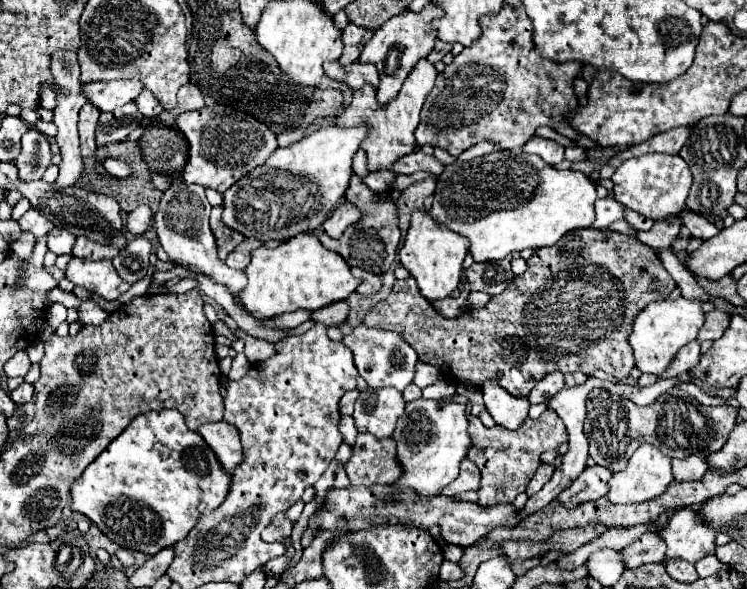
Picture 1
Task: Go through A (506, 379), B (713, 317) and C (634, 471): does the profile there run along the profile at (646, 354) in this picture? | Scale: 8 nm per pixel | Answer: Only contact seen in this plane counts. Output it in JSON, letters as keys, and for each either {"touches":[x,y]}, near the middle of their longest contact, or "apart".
{"A":{"touches":[632,328]},"B":{"touches":[701,327]},"C":"apart"}

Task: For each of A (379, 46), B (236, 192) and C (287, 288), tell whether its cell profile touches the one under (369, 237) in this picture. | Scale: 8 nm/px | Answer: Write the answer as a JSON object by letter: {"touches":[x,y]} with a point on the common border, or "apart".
{"A":"apart","B":{"touches":[347,185]},"C":{"touches":[332,250]}}

